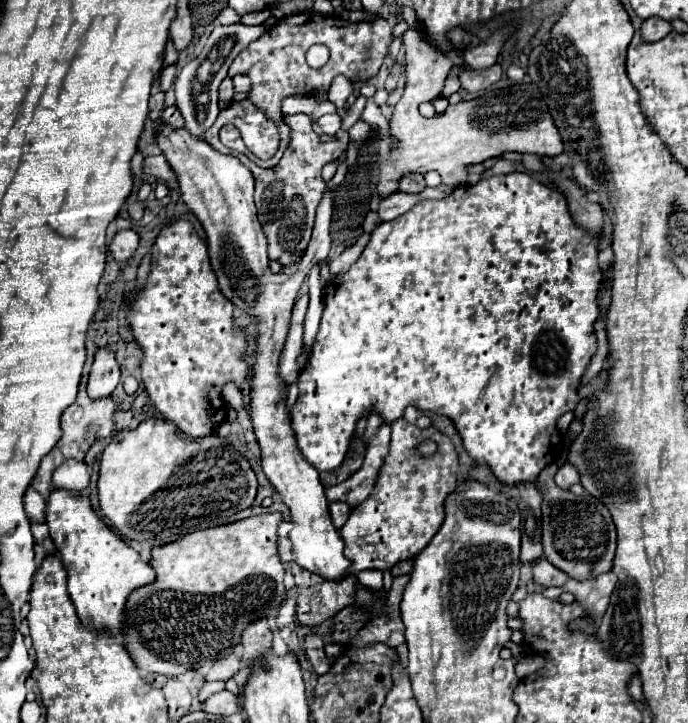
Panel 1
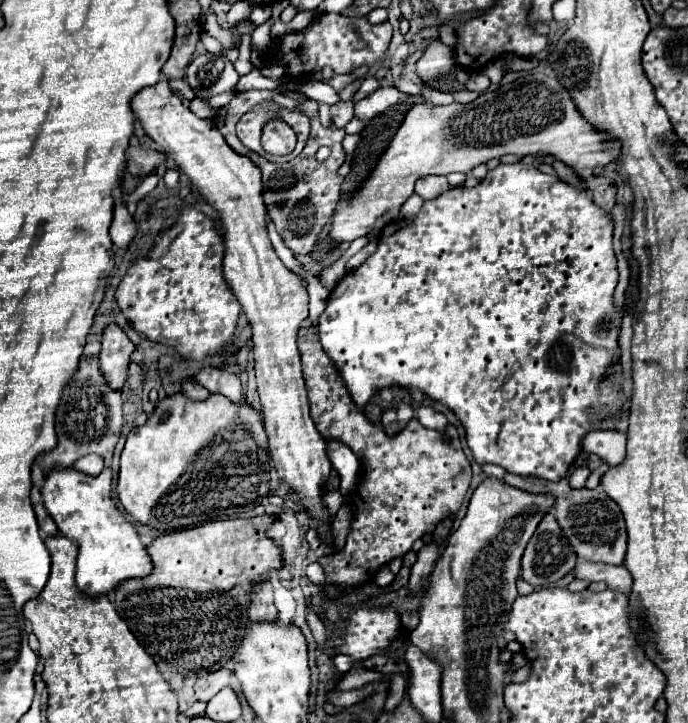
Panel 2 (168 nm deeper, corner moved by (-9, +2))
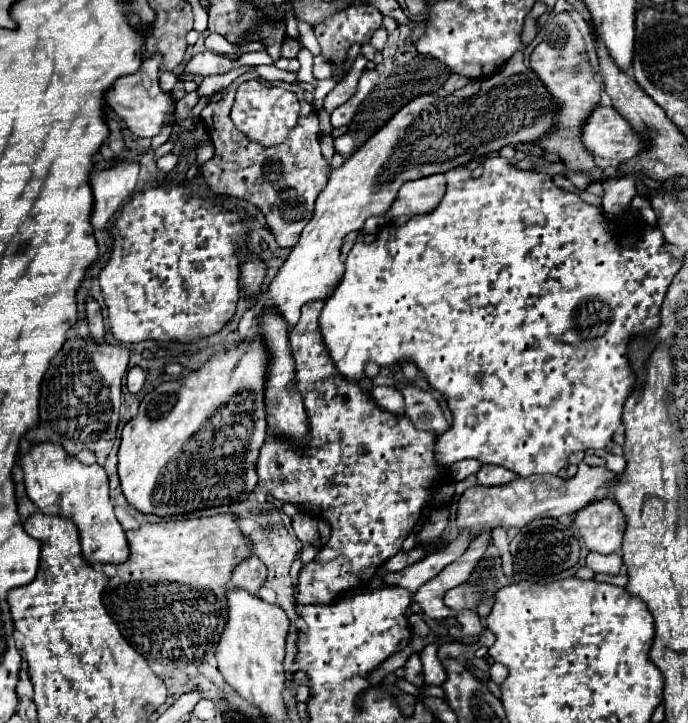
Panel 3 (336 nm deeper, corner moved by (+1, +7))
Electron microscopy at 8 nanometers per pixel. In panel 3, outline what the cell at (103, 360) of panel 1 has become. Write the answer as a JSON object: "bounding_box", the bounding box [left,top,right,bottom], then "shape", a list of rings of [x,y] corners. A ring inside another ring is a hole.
{"bounding_box":[86,297,104,341],"shape":[[[86,297],[86,319],[94,341],[104,341],[104,317],[102,307],[94,297]]]}

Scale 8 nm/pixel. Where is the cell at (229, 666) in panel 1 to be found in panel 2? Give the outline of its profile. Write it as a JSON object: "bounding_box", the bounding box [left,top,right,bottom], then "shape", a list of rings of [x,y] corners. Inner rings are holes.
{"bounding_box":[194,670,236,702],"shape":[[[216,670],[216,672],[208,672],[204,676],[198,678],[194,690],[196,690],[196,698],[198,700],[204,700],[208,702],[214,694],[218,694],[222,688],[226,688],[228,684],[234,684],[236,682],[236,676],[232,670]]]}

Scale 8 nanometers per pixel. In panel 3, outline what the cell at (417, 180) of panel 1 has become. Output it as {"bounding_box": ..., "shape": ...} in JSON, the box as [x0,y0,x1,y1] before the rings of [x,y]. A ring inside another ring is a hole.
{"bounding_box":[386,173,446,225],"shape":[[[440,173],[404,183],[396,201],[386,213],[386,221],[394,225],[402,225],[416,215],[426,215],[434,211],[444,197],[444,189],[446,189],[446,181],[444,175]]]}

